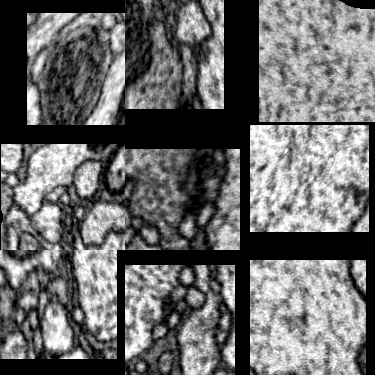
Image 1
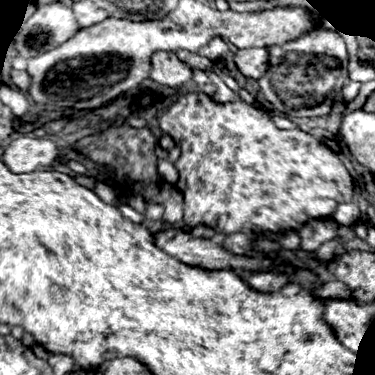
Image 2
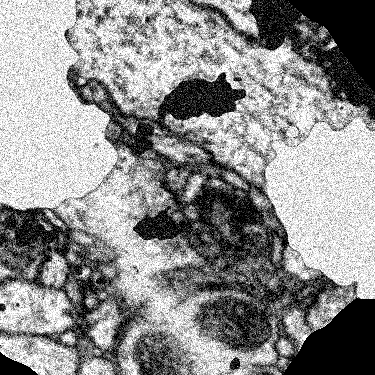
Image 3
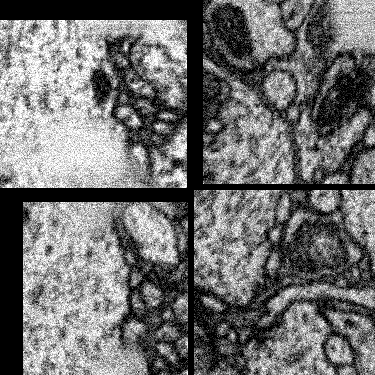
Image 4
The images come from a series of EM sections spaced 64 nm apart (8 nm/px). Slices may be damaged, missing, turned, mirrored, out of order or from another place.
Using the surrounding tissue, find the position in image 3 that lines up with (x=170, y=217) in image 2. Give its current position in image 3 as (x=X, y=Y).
(x=179, y=171)

